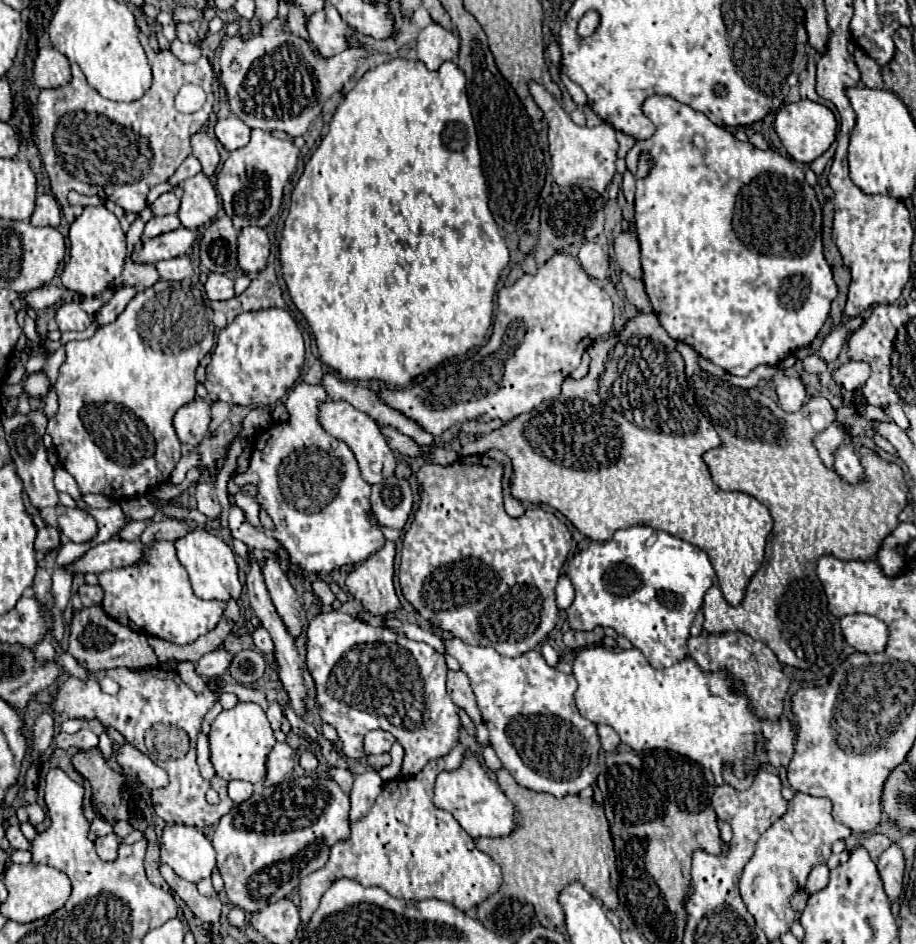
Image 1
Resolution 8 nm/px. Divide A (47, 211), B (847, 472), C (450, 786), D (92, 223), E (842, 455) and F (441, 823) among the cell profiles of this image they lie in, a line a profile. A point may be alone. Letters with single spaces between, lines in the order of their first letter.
A
B E
C
D
F

